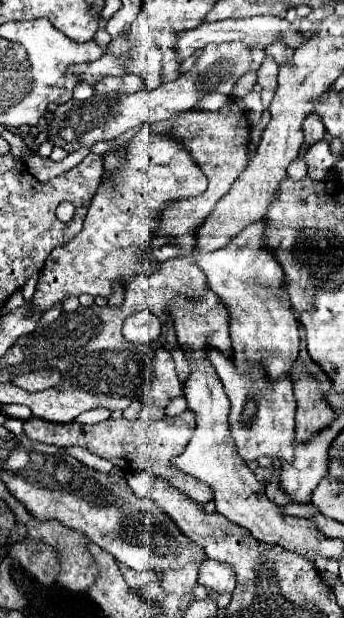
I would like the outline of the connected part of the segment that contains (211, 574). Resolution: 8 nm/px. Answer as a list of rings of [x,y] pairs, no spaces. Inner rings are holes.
[[[207,560],[199,568],[199,584],[203,584],[211,592],[233,592],[235,590],[235,572],[231,566],[215,560]]]

